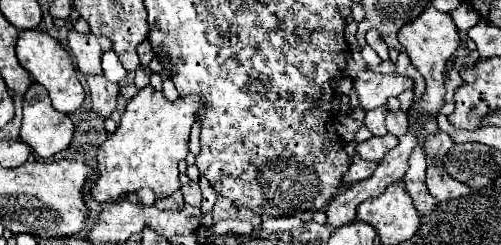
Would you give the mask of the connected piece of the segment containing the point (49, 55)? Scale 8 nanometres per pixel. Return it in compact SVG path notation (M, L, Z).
M24 30L24 32L20 32L18 44L16 44L16 56L18 56L20 64L30 72L30 76L48 90L48 94L52 98L52 106L58 112L70 114L70 112L74 112L82 106L86 94L84 94L84 88L82 88L80 80L76 78L74 64L72 64L68 52L60 46L60 42L54 40L48 32L44 32L44 30Z

